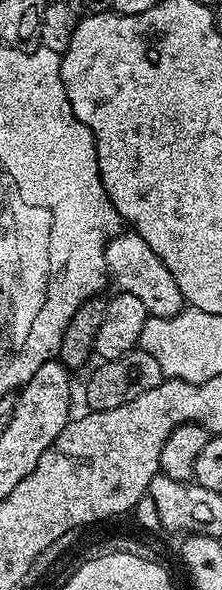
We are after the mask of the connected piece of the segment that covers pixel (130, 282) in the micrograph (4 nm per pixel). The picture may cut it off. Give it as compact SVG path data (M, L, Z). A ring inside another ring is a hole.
M122 232L109 240L105 249L105 269L112 285L114 282L120 292L131 292L131 296L139 299L152 317L170 318L186 309L187 303L183 292L179 292L179 284L175 284L175 276L171 276L167 264L151 252L147 240L135 232Z

